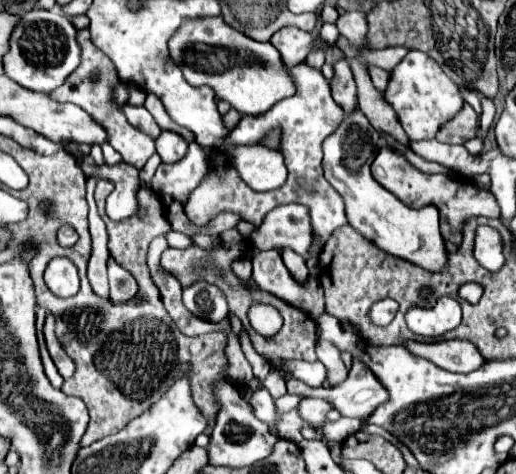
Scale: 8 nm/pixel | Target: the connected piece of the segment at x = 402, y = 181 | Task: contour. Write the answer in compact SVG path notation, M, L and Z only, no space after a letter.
M383 146L379 150L379 154L371 166L371 172L373 172L373 178L383 188L393 192L403 204L407 204L411 208L421 208L421 206L429 206L429 204L437 206L441 234L447 242L451 242L455 246L461 244L461 240L463 240L461 230L471 216L499 218L499 206L489 190L477 190L477 186L471 184L469 180L461 180L461 178L447 176L447 174L423 174L421 170L411 166L403 154L395 152L389 146Z

